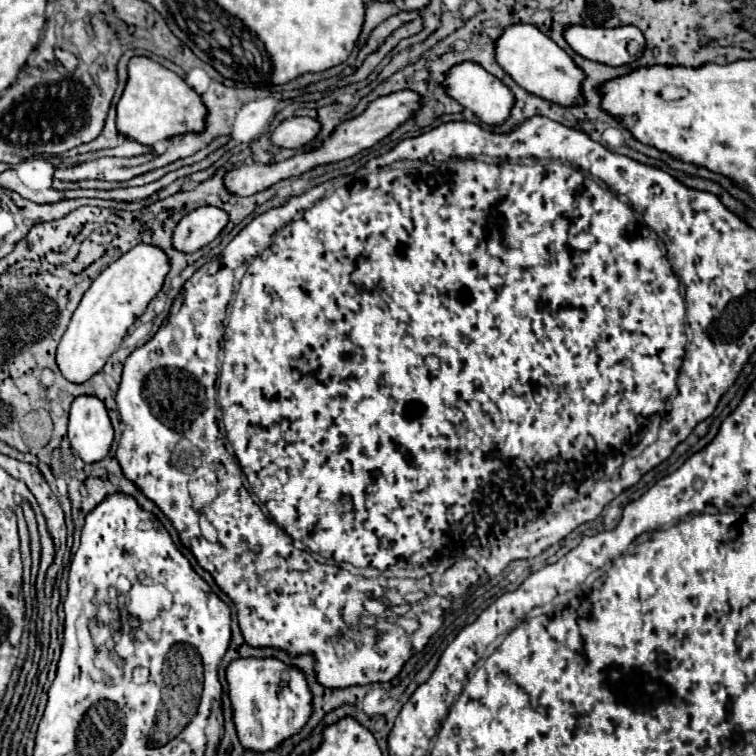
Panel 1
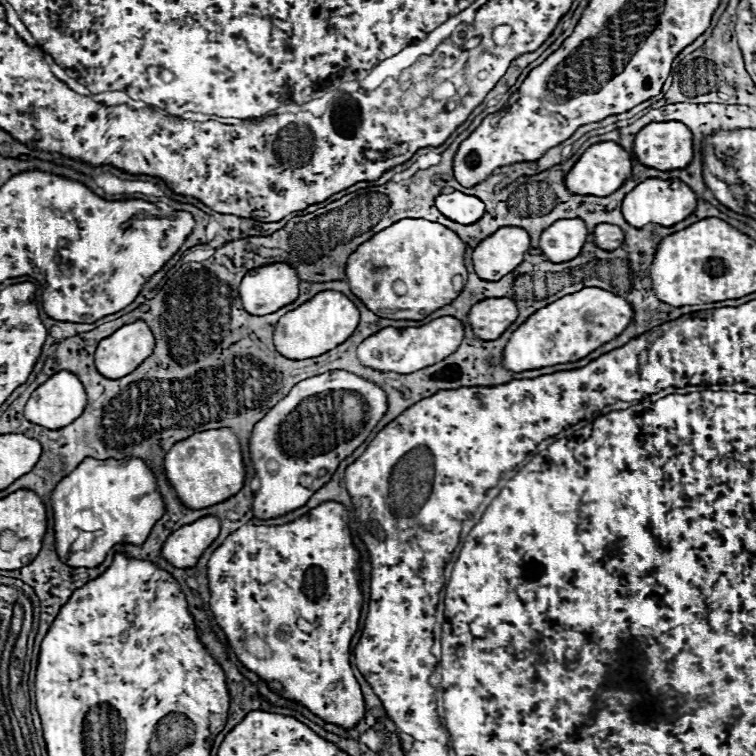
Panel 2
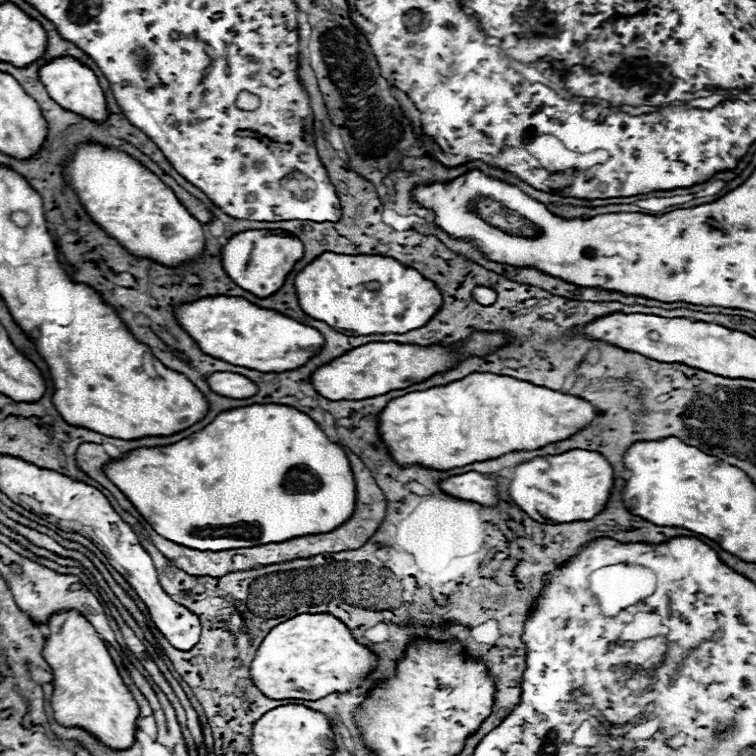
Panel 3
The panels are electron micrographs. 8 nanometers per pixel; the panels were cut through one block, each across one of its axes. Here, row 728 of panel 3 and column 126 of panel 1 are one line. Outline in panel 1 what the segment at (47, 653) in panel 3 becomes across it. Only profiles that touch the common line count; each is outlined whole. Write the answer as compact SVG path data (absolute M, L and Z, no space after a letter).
M136 56L130 60L128 84L116 106L116 126L120 134L140 144L152 146L166 138L190 132L204 132L206 116L208 116L206 104L202 102L200 94L196 94L184 82L184 78L144 56Z

